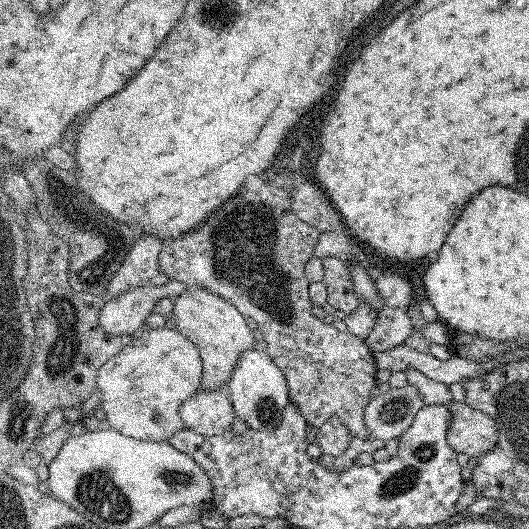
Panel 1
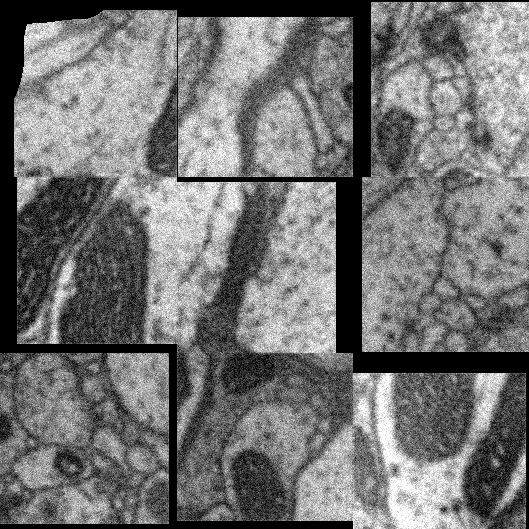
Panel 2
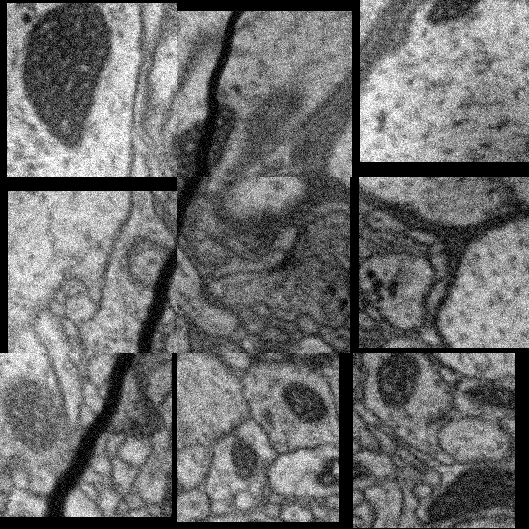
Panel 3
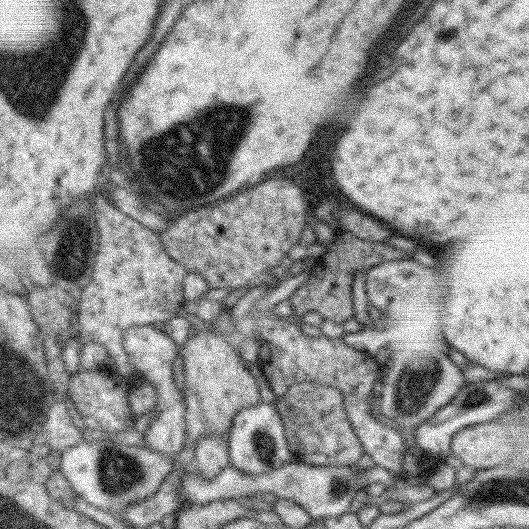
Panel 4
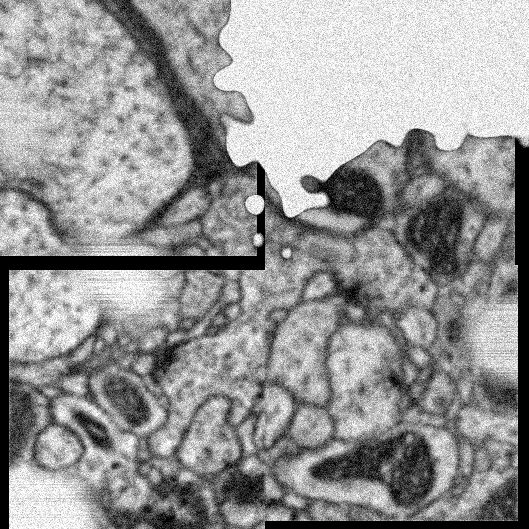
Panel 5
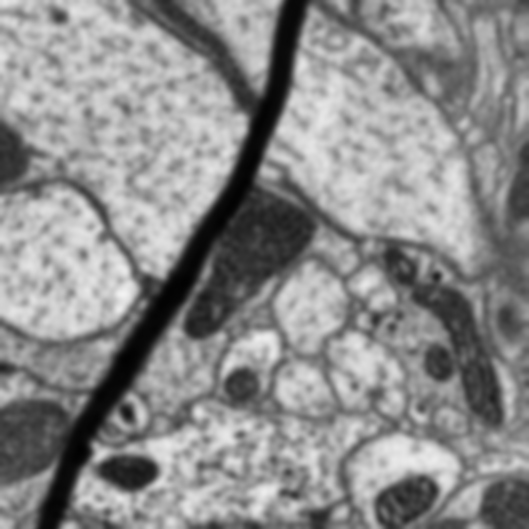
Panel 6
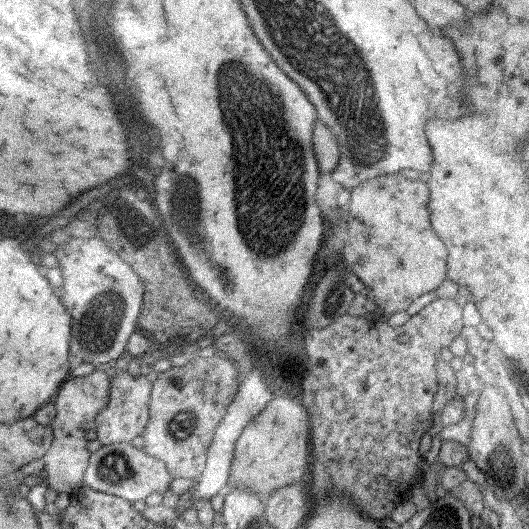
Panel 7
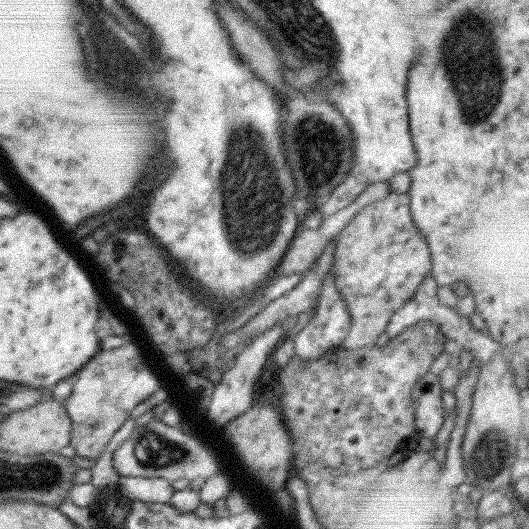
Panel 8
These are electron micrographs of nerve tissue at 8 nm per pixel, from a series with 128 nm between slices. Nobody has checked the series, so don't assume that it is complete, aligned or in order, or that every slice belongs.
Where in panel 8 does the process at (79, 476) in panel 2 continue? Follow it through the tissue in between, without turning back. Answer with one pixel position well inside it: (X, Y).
(154, 451)

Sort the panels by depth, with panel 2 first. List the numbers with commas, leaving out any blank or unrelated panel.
2, 7, 8, 3, 4, 5, 1, 6

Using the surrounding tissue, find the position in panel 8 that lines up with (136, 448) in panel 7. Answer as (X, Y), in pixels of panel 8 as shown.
(163, 429)

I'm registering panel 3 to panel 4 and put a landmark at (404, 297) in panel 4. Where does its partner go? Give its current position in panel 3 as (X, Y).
(401, 289)

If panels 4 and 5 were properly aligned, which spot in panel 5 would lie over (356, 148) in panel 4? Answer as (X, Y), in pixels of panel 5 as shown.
(164, 139)

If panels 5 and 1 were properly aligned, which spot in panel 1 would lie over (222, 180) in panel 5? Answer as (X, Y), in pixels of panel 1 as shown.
(298, 189)

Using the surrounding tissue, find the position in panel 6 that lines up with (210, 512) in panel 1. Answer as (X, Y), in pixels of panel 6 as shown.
(307, 507)

